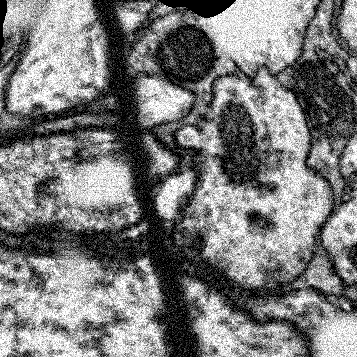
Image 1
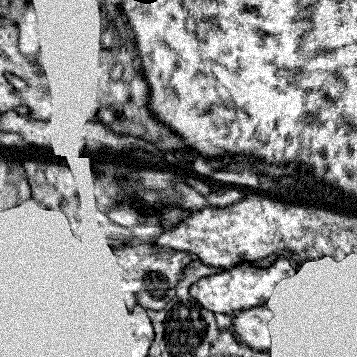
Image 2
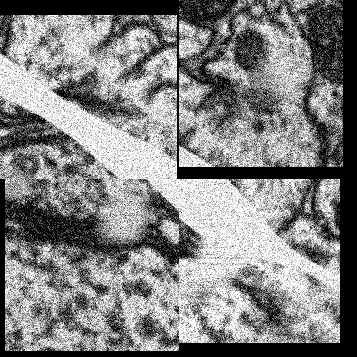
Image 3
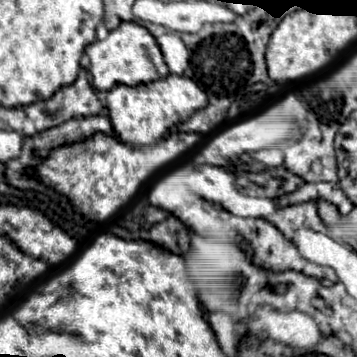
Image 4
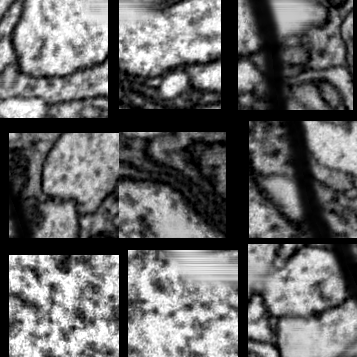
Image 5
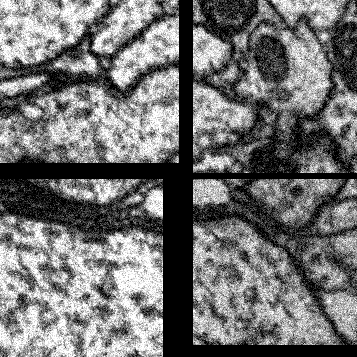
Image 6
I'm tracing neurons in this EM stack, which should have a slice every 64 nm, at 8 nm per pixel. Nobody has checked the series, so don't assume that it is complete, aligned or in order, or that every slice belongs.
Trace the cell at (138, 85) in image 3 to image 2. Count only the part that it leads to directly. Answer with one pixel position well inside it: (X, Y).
(232, 290)

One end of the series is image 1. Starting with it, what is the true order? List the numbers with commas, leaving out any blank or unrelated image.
1, 3, 6, 2, 4, 5

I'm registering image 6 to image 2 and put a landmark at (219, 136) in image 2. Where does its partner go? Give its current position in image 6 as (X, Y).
(224, 235)

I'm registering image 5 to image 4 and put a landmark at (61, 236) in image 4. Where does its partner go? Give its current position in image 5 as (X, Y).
(194, 222)

